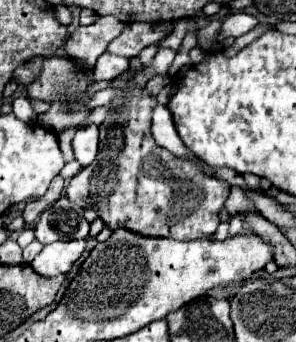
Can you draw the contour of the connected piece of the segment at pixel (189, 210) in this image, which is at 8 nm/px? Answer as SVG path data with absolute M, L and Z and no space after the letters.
M146 88L128 90L126 96L118 96L110 104L110 114L100 124L100 152L98 158L82 168L68 184L66 196L80 208L92 208L104 220L104 224L114 232L116 228L126 228L144 236L166 236L176 240L196 240L208 238L216 232L220 218L218 212L224 206L230 186L214 176L206 176L198 164L190 160L180 160L172 152L156 146L150 134L150 118L156 98Z

